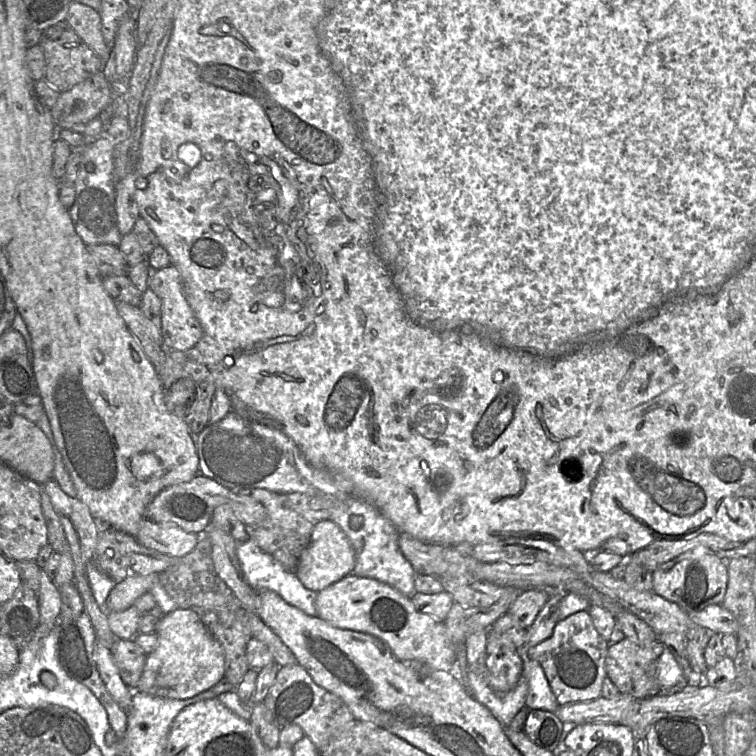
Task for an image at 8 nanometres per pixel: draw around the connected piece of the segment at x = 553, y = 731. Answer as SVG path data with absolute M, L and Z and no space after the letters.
M530 709L523 731L538 746L553 752L560 744L562 721L552 712Z

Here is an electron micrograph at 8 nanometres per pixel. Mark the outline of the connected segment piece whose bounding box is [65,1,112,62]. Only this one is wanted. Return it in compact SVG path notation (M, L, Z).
M71 1L65 21L103 62L108 60L112 49L109 49L104 41L101 17L97 10Z

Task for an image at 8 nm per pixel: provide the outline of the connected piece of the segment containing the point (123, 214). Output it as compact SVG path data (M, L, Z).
M133 170L116 184L116 212L122 236L132 232L140 217L136 200L137 176L137 171Z

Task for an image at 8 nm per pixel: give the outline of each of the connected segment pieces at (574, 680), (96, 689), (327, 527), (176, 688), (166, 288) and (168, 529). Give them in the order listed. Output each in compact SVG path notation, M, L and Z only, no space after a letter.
M578 611L558 621L549 638L526 650L526 656L539 662L559 705L592 701L601 696L606 675L609 643L596 631L587 611Z
M67 583L59 588L61 597L60 614L56 623L57 628L57 658L72 679L85 685L100 701L106 710L110 729L114 731L116 740L124 736L127 728L127 711L123 710L107 691L93 658L93 649L97 641L95 629L82 598L74 584Z
M323 519L314 524L308 546L302 552L296 575L310 590L319 592L349 575L355 566L355 551L344 531L332 520Z
M178 608L163 614L160 618L160 623L155 631L158 638L157 646L151 653L147 654L143 672L135 691L162 698L182 700L207 691L224 678L225 656L223 648L194 611Z
M173 264L162 269L151 269L148 285L162 301L162 335L165 347L178 351L195 347L203 336L203 328L185 297L178 269Z
M148 519L141 521L136 540L144 547L174 557L182 557L196 547L201 535L184 531L175 524L160 524Z

